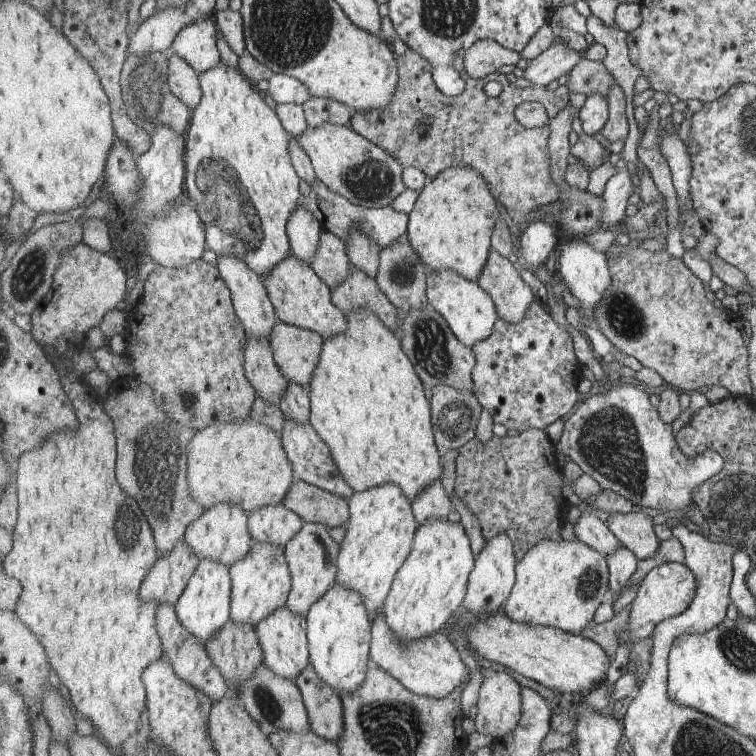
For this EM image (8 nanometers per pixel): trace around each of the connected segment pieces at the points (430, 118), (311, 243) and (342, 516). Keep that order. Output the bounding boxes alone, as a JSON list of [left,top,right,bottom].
[[349,46,570,228],[288,204,322,264],[283,480,350,528]]

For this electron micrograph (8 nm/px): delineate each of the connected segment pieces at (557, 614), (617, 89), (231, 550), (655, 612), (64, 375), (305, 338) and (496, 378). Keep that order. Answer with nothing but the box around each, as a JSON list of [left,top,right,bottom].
[[504,538,610,634],[601,80,629,149],[184,502,254,566],[630,563,697,642],[2,371,165,753],[269,320,324,388],[473,302,579,432]]

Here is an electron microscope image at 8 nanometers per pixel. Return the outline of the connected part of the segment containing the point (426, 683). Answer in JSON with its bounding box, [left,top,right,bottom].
[371,611,471,699]

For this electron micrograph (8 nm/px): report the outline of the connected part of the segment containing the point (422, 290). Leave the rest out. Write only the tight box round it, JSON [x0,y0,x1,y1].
[376,233,429,312]

